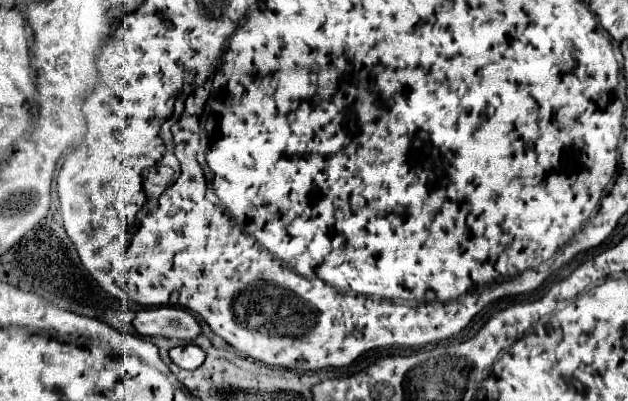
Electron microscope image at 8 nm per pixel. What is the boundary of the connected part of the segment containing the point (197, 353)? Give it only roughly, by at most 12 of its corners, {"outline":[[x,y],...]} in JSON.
{"outline":[[180,344],[170,358],[184,370],[196,370],[204,352],[196,344]]}

